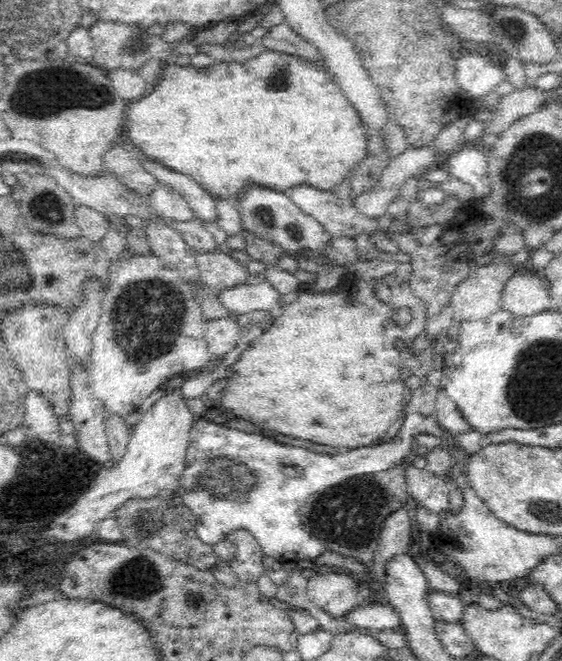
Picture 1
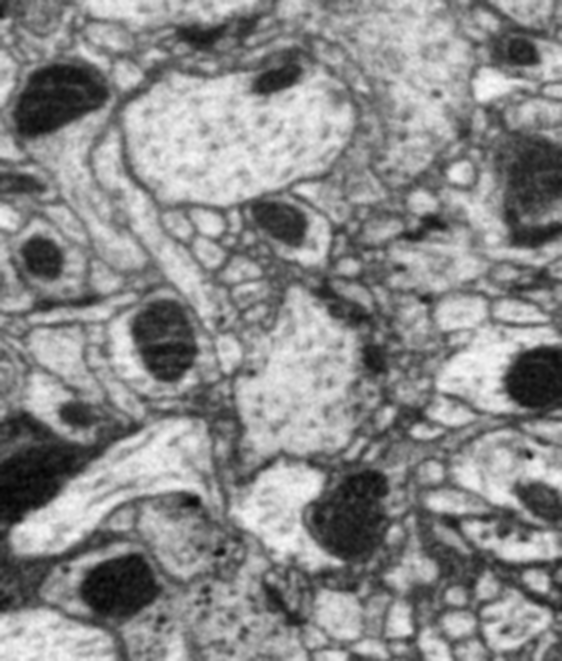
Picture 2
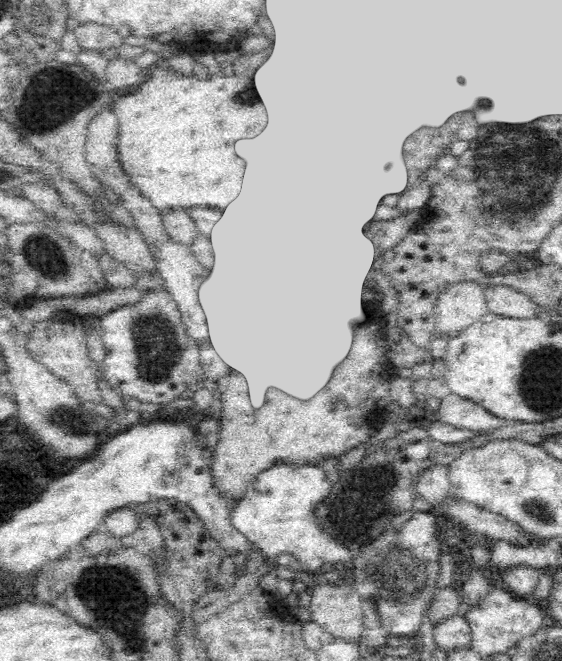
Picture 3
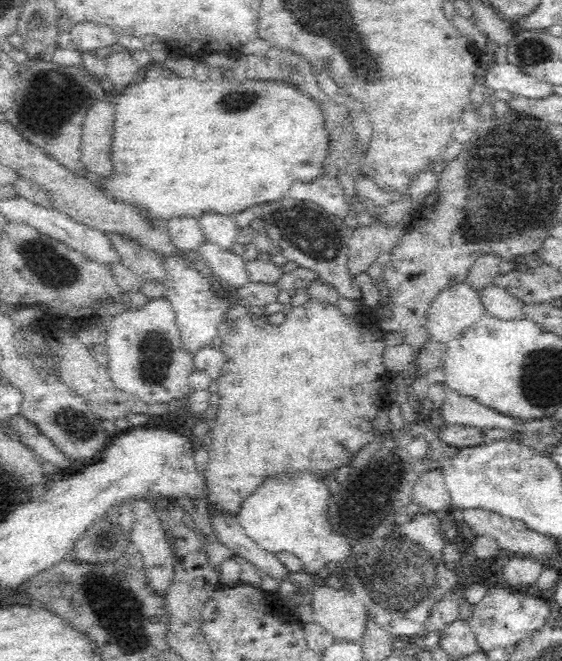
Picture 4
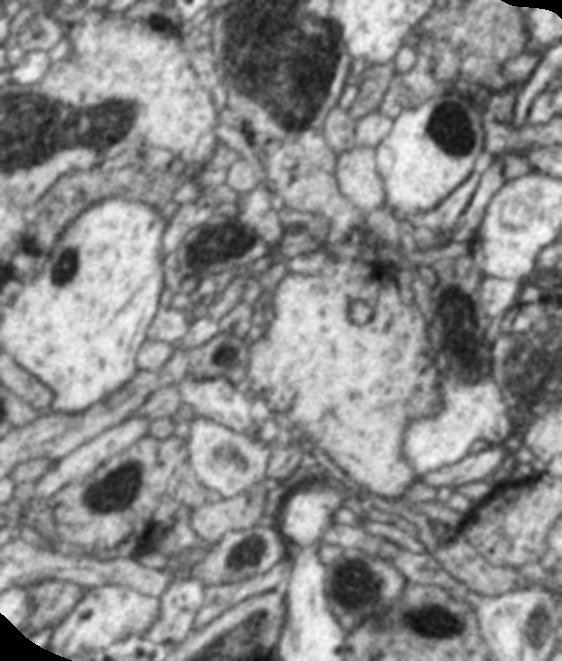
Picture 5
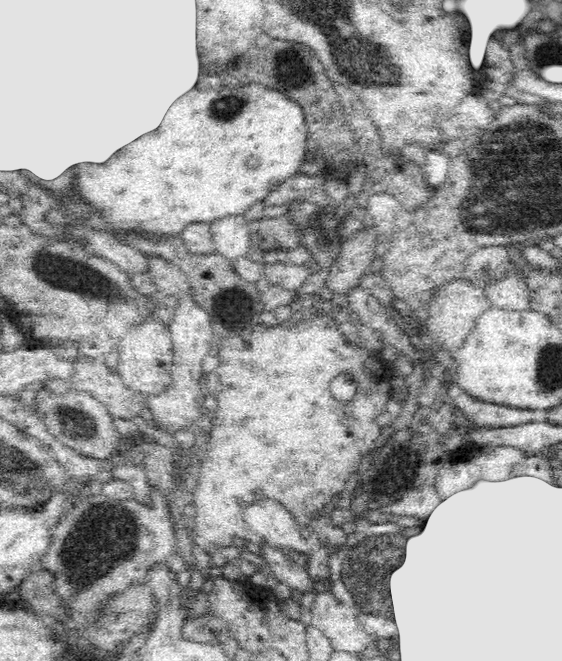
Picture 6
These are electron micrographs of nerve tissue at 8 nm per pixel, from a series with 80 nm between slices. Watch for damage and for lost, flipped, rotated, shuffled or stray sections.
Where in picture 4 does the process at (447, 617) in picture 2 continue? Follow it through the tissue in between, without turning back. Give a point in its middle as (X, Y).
(458, 640)

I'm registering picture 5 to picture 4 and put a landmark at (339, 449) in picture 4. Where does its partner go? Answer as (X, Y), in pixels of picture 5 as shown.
(412, 346)

